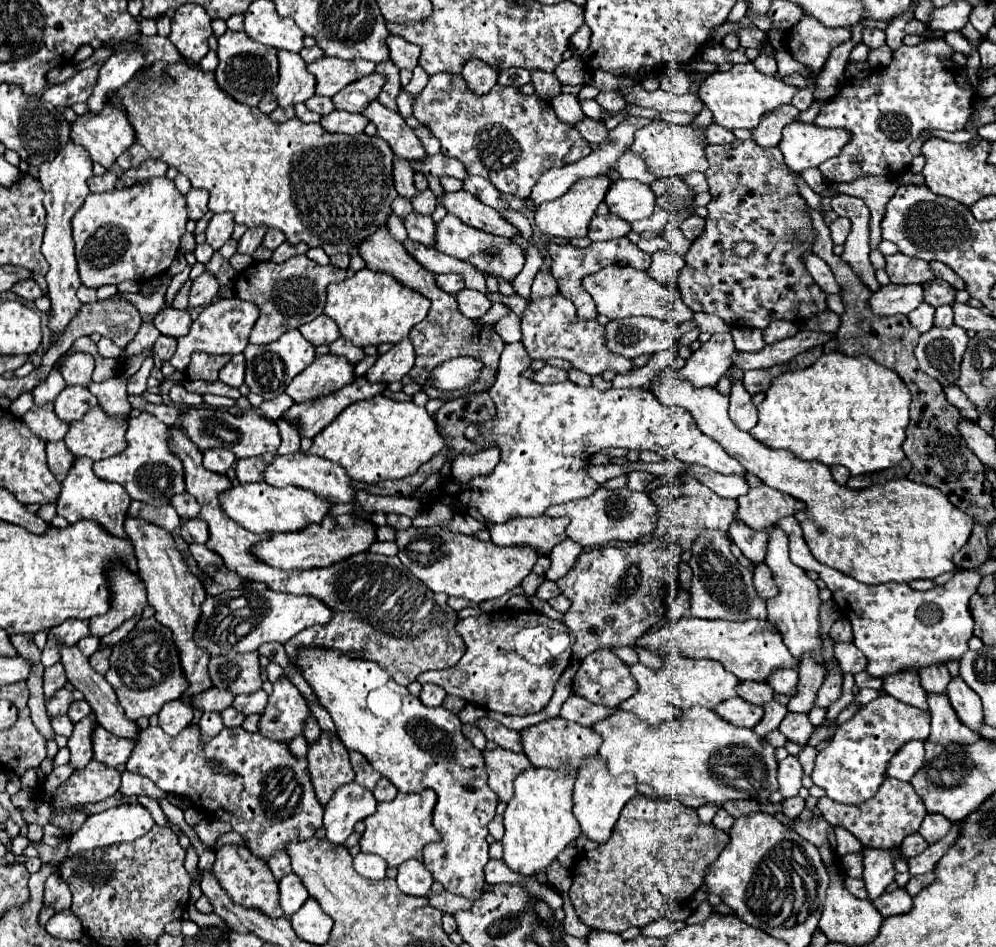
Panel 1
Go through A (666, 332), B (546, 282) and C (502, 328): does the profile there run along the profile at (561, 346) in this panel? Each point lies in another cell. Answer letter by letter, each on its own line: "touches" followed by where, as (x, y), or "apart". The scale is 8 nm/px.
A: touches (610, 350)
B: touches (545, 296)
C: touches (520, 330)

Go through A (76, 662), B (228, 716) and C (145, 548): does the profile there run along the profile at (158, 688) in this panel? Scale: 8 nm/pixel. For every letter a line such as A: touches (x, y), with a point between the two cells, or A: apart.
A: touches (118, 700)
B: apart
C: touches (178, 651)

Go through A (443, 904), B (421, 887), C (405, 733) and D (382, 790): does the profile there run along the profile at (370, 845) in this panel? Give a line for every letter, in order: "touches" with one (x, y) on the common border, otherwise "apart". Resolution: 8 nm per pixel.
A: apart
B: touches (409, 859)
C: touches (432, 816)
D: touches (388, 800)

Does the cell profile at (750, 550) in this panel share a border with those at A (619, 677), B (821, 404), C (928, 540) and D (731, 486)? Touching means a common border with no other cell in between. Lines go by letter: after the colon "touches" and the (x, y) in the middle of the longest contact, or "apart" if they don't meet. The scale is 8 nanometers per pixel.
A: apart
B: apart
C: apart
D: apart

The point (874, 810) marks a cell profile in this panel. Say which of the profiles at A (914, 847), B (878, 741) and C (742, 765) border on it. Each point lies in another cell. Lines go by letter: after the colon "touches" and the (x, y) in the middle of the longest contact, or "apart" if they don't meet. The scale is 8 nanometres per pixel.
A: touches (905, 836)
B: touches (862, 802)
C: apart

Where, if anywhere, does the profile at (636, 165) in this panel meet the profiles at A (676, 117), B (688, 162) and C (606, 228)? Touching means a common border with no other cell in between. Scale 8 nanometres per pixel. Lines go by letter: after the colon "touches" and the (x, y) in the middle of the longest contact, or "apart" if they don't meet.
A: apart
B: touches (644, 162)
C: apart

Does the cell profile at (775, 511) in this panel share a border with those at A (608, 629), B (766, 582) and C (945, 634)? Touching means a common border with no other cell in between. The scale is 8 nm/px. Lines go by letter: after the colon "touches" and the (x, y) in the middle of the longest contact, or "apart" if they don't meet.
A: touches (737, 508)
B: apart
C: touches (783, 517)

